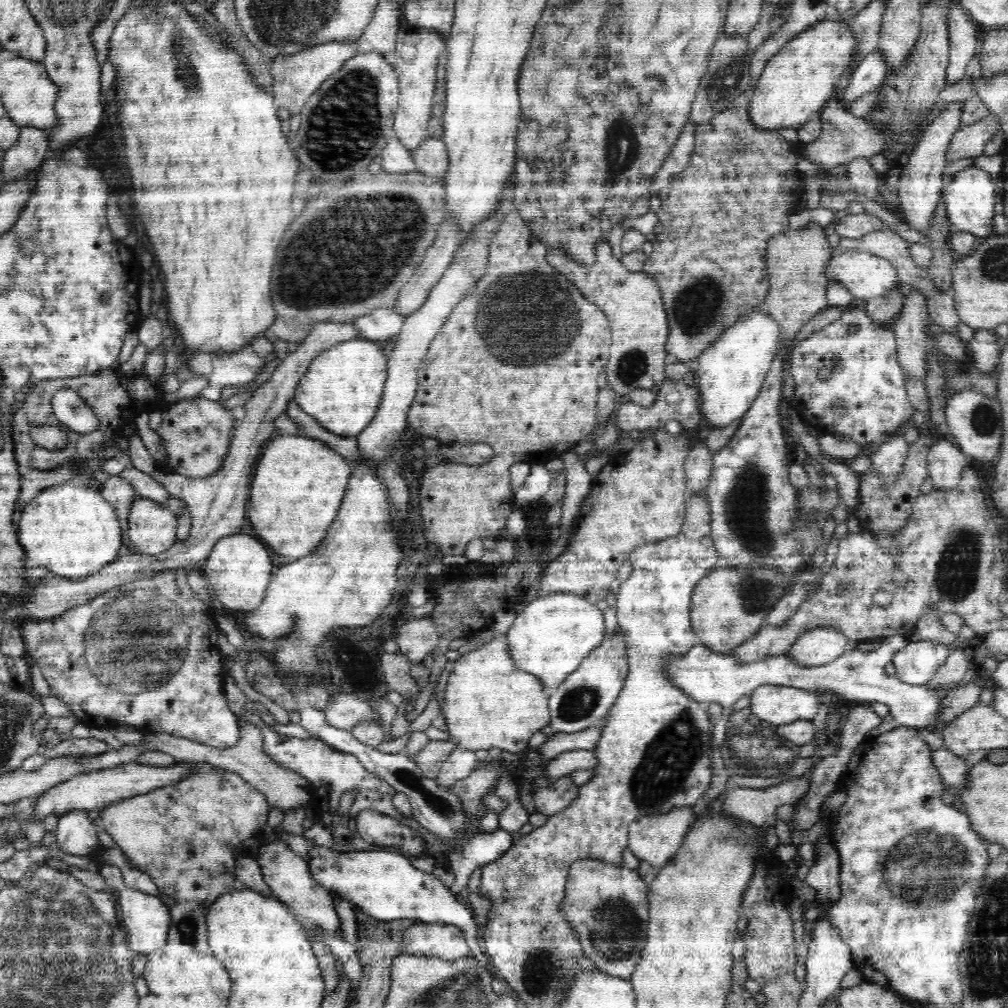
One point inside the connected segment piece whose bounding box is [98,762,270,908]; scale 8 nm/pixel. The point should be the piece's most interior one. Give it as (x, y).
(185, 836)

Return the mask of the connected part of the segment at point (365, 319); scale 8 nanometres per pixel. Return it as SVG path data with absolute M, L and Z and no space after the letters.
M376 307L370 314L355 318L352 323L362 338L371 341L392 341L401 331L406 316L398 314L393 307Z

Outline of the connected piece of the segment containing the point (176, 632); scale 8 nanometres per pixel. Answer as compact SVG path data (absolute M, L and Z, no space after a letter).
M166 569L156 571L153 576L138 578L110 588L98 594L93 600L84 605L76 606L64 614L56 615L50 620L25 621L21 628L21 636L26 648L26 657L34 660L40 666L46 681L50 684L52 696L56 696L73 712L77 722L90 730L98 728L118 729L121 725L133 726L135 731L142 735L168 734L176 738L196 741L208 746L227 749L240 740L242 727L237 716L229 709L223 689L224 657L218 646L220 628L214 619L214 614L193 594L185 569Z

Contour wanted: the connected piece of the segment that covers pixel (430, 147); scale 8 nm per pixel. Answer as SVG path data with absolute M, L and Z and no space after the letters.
M429 137L420 147L411 151L415 165L416 173L442 180L448 172L449 158L446 144L440 138Z

